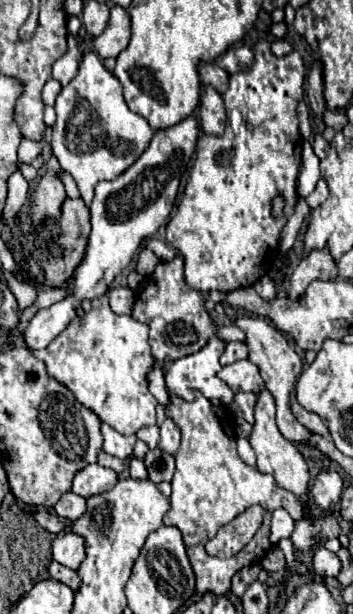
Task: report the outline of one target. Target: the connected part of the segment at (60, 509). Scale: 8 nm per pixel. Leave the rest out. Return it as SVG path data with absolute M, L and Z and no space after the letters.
M67 492L67 494L63 494L61 498L59 498L59 502L53 506L53 510L55 510L55 514L59 516L59 518L65 518L65 520L75 520L75 518L79 518L83 512L85 512L85 498L81 498L81 496L77 496L77 494L73 494L73 492Z

